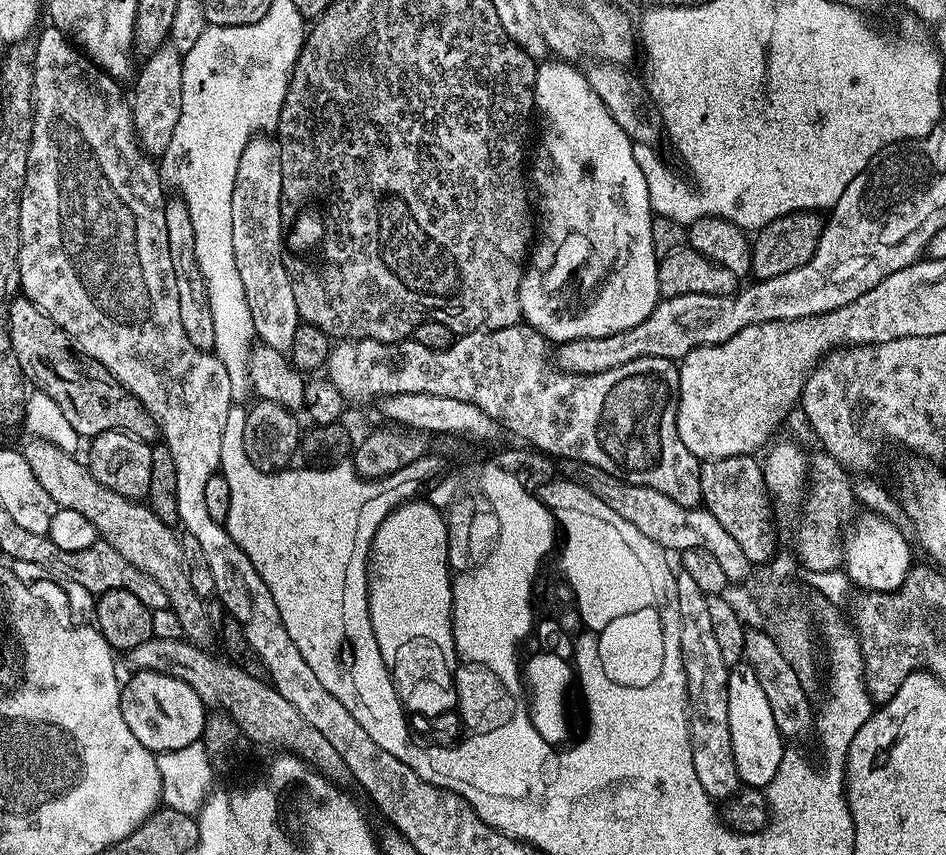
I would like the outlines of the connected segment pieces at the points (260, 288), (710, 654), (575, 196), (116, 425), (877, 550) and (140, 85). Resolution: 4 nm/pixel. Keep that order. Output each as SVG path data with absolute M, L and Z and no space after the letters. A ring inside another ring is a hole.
M253 137L242 158L238 158L238 174L234 178L234 198L230 198L230 218L234 226L234 266L242 278L246 306L254 322L259 343L280 353L287 353L294 342L294 330L302 323L298 306L294 306L294 290L284 265L284 233L280 227L282 198L282 162L280 145L275 139Z
M683 570L676 572L677 586L678 586L678 601L679 601L679 617L681 619L681 654L682 654L682 666L684 667L684 673L686 674L685 684L688 687L688 733L690 734L690 754L692 755L692 772L698 774L698 782L702 782L702 790L706 790L708 797L714 802L728 802L733 799L741 791L742 781L738 774L738 766L734 762L734 742L730 742L730 706L728 705L728 674L730 671L730 665L726 662L722 662L722 653L718 647L718 642L714 639L714 629L712 623L710 623L710 614L706 602L708 601L708 593L703 592L695 582L690 579L690 574L686 574Z
M552 58L541 63L536 69L536 85L534 86L535 111L538 113L538 120L544 123L544 133L540 136L536 157L533 160L531 157L530 160L530 184L534 189L534 204L538 209L538 235L535 237L534 247L531 249L524 269L524 277L520 283L520 315L523 323L527 324L529 328L535 328L549 342L606 338L610 334L630 330L630 326L638 326L638 322L646 319L661 299L658 270L656 269L658 257L654 250L654 241L650 239L650 226L654 213L650 206L652 194L649 189L649 177L644 175L642 166L638 166L638 162L634 158L632 149L634 141L626 134L626 130L622 130L622 126L618 126L618 122L614 122L614 118L610 118L610 110L606 110L602 98L598 98L598 94L594 94L587 75L581 69L579 72L574 64L560 58Z
M22 294L8 304L8 333L18 358L20 371L38 392L50 394L62 414L82 438L91 438L118 430L129 432L140 440L155 441L158 436L156 423L150 413L141 408L140 403L118 383L98 362L77 354L62 329L43 312L35 308Z
M864 514L855 521L844 546L843 567L857 589L869 592L893 592L906 582L914 567L913 547L881 516ZM864 516L864 517L863 517Z
M171 42L164 43L158 50L147 53L144 65L139 65L134 76L136 89L130 92L132 121L136 136L144 151L153 158L163 157L174 126L178 126L178 114L182 114L182 66L184 57Z

